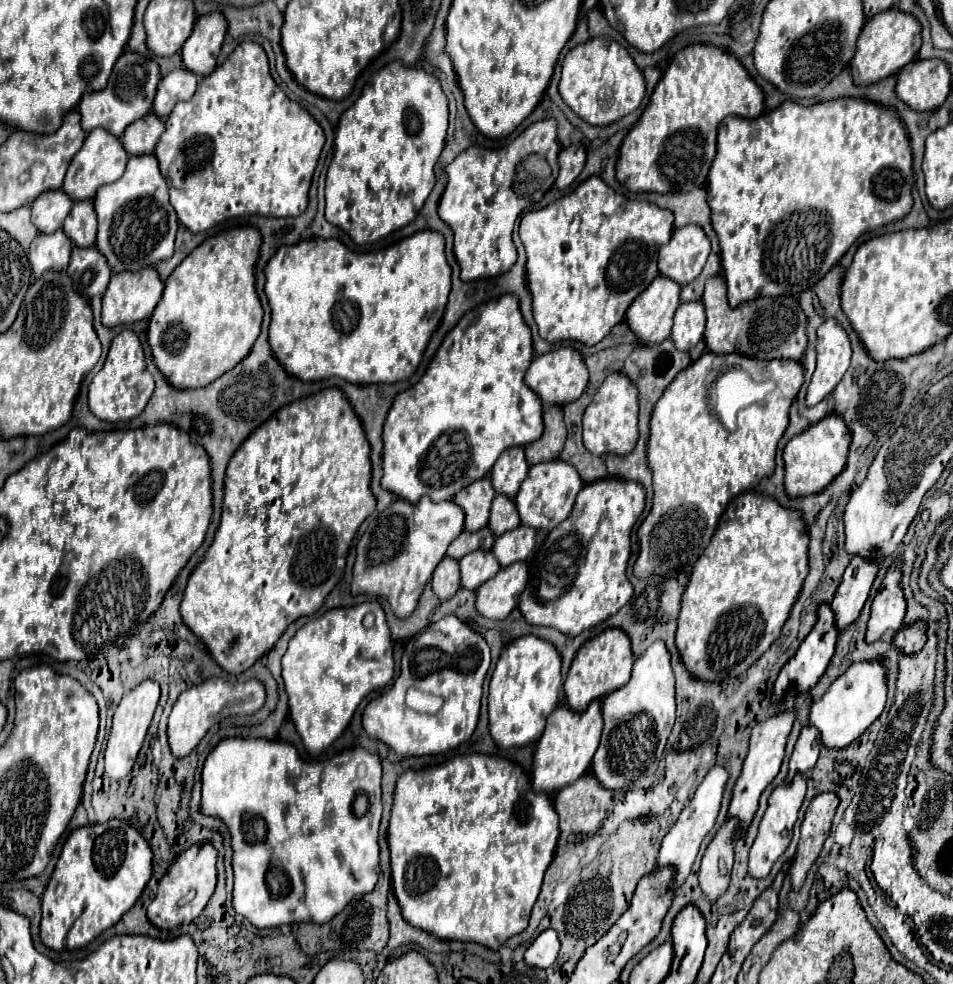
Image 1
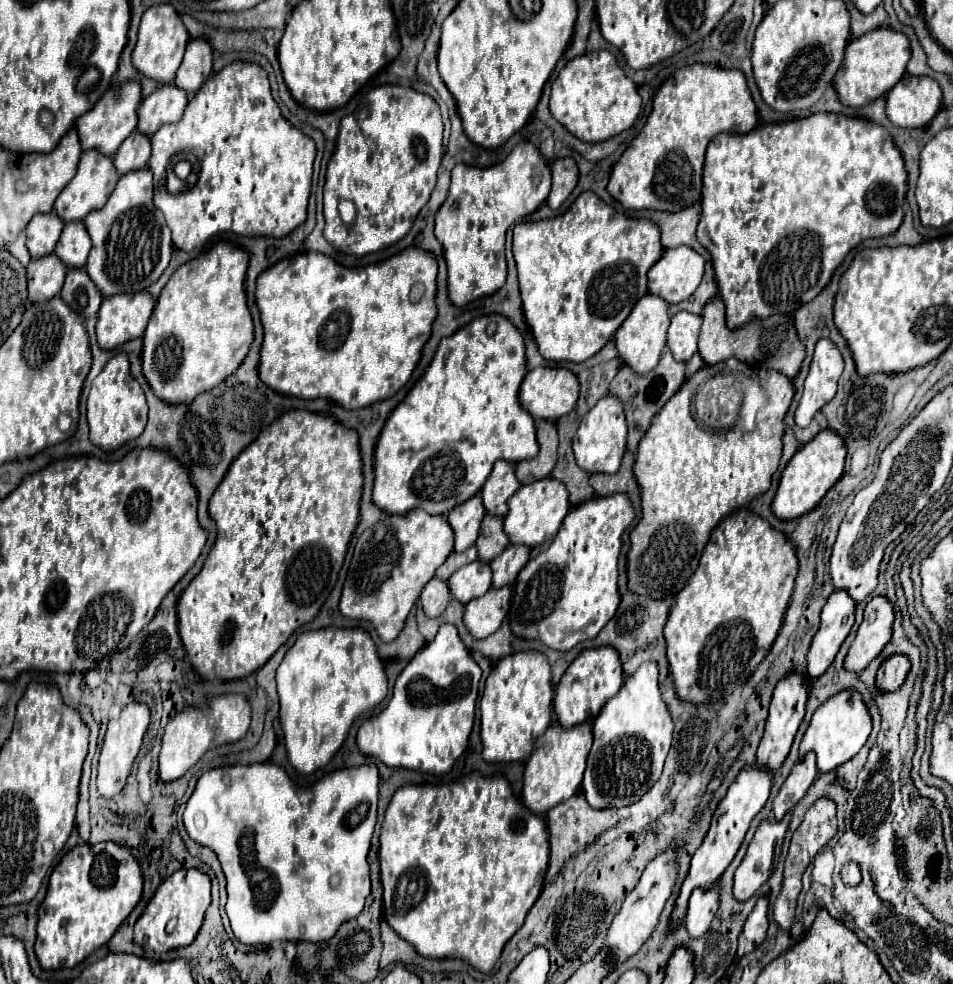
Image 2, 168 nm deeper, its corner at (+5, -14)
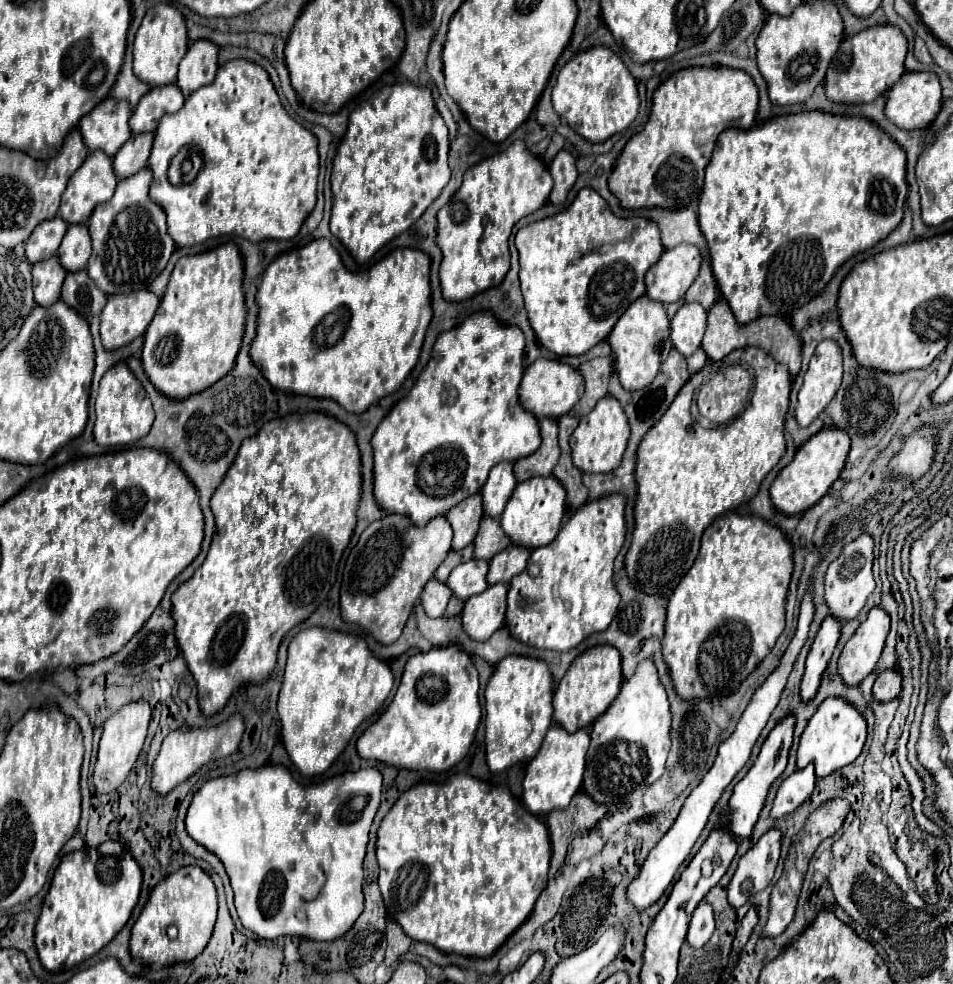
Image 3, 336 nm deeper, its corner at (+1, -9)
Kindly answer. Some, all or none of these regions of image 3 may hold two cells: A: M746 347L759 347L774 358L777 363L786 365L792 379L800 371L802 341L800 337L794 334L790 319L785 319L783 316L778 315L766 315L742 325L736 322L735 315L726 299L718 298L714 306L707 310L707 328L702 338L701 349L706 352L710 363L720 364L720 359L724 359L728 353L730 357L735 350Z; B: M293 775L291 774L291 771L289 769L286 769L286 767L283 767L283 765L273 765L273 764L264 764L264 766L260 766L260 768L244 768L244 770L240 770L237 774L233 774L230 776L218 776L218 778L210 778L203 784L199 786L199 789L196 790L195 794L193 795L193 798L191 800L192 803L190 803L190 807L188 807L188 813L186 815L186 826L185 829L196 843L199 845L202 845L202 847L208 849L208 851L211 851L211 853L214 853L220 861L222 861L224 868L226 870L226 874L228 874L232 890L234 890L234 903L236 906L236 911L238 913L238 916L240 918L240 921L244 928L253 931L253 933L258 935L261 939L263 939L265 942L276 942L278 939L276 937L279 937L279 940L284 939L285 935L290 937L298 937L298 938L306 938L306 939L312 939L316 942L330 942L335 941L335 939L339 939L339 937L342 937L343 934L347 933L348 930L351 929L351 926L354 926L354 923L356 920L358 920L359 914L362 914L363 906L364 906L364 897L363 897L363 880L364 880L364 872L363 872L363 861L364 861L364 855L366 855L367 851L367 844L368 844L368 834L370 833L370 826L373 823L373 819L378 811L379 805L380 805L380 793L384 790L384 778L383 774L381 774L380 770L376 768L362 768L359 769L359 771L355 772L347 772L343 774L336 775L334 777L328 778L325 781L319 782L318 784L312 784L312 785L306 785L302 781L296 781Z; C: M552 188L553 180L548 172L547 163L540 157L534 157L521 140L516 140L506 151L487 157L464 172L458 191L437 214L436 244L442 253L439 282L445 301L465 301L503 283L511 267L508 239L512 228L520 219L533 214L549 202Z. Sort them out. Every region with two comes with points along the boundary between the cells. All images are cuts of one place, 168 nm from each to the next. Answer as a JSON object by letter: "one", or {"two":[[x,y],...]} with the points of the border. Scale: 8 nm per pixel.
{"A":"one","B":"one","C":"one"}

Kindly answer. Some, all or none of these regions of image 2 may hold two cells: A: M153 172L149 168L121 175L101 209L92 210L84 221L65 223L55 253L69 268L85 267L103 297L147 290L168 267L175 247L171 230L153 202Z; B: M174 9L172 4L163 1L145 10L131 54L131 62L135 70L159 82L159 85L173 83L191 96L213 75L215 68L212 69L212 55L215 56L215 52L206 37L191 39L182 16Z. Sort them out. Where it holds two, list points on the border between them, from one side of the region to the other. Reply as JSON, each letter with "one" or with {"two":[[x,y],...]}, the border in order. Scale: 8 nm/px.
{"A":{"two":[[83,221],[83,225],[91,239],[91,247],[84,264],[85,266]]},"B":{"two":[[191,39],[185,47],[173,82]]}}

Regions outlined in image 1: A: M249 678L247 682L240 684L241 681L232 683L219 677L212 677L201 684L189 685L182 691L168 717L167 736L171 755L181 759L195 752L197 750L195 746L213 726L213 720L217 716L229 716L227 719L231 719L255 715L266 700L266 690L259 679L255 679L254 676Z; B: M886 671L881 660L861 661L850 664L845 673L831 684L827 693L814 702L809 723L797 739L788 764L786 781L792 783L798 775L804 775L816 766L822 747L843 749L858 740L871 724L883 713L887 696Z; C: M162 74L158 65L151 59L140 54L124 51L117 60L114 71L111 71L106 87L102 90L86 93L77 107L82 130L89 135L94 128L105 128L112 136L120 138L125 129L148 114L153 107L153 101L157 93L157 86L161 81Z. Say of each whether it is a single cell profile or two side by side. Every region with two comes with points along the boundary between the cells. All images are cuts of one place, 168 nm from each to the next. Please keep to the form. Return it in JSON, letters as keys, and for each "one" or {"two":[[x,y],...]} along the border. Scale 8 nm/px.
{"A":"one","B":{"two":[[808,725],[810,724],[818,732],[822,746]]},"C":"one"}

